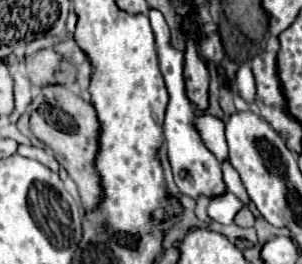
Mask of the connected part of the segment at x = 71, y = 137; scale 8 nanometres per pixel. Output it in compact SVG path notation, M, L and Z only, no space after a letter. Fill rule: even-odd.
M46 85L42 87L42 93L36 95L30 103L30 131L54 151L56 161L76 181L82 207L86 211L94 209L102 199L100 179L94 169L94 157L98 151L98 133L100 133L100 123L94 107L88 101L74 95L64 85Z

